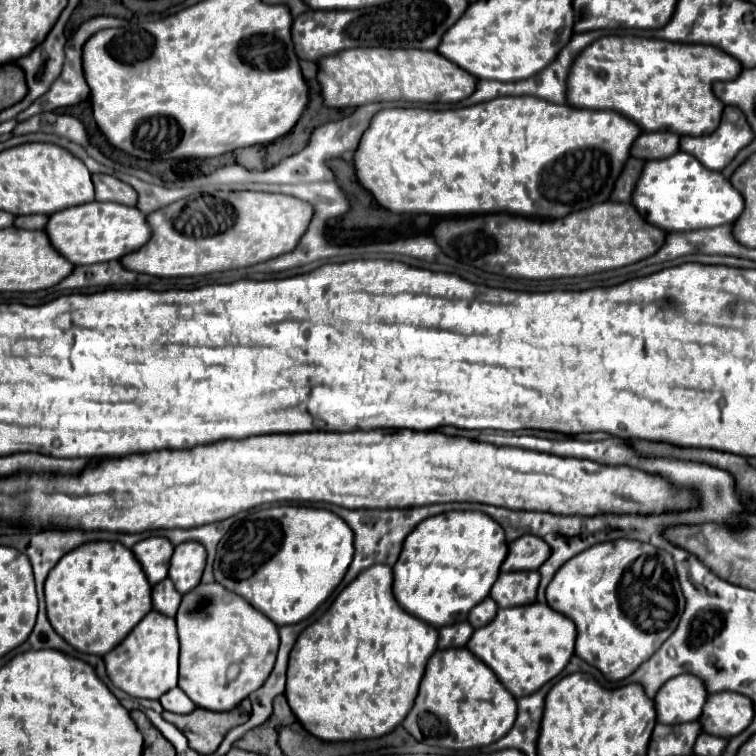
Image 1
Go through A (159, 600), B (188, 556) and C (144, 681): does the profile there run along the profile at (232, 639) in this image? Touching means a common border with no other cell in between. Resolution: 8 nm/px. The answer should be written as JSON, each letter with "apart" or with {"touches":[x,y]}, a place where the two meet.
{"A":{"touches":[178,605]},"B":{"touches":[192,589]},"C":{"touches":[178,650]}}

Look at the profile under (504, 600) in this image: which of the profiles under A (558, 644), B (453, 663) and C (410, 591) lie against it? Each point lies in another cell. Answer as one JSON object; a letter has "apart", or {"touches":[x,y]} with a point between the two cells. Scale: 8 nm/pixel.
{"A":{"touches":[517,605]},"B":"apart","C":{"touches":[493,582]}}

